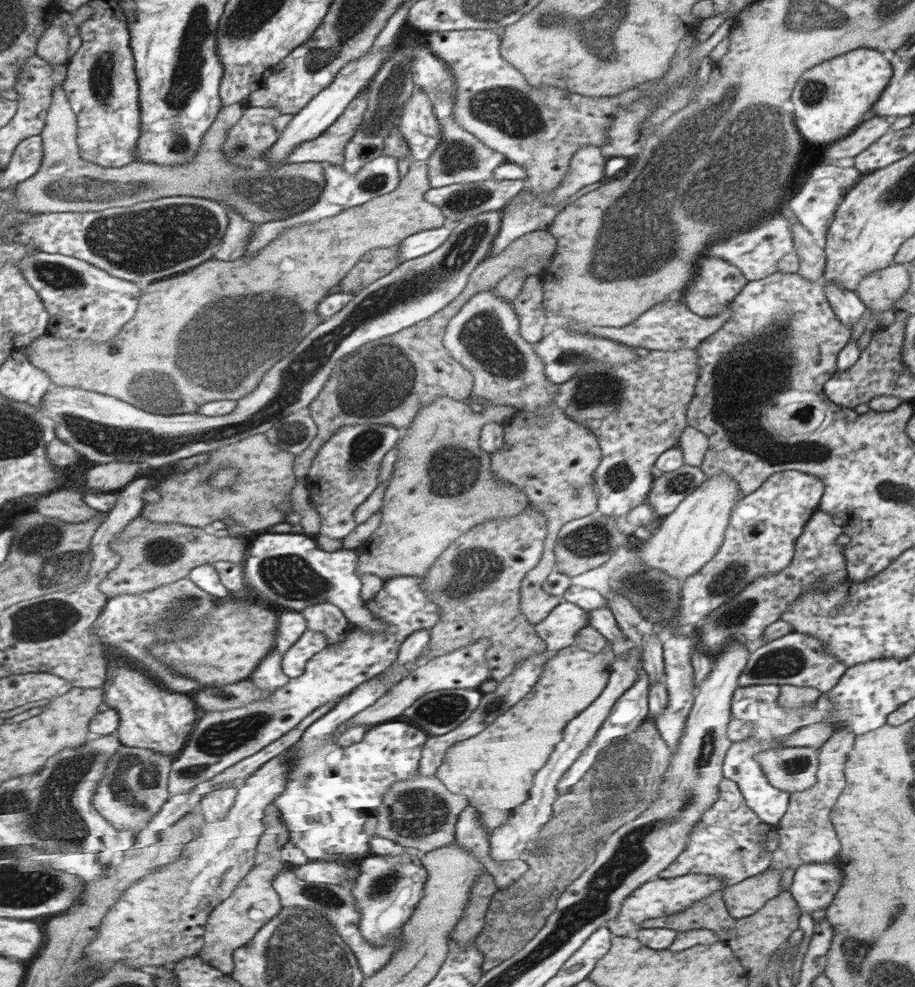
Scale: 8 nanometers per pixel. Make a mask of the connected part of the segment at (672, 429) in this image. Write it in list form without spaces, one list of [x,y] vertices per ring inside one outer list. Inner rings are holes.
[[[677,348],[677,350],[647,350],[647,356],[639,358],[635,356],[629,362],[617,362],[613,364],[611,360],[591,360],[587,362],[571,380],[555,386],[555,394],[553,394],[553,406],[557,406],[559,410],[563,410],[565,416],[571,416],[571,420],[575,420],[577,424],[587,424],[587,428],[595,434],[595,438],[599,438],[599,444],[603,448],[603,464],[599,464],[599,472],[595,472],[595,488],[599,488],[599,512],[605,516],[617,516],[623,520],[623,516],[643,504],[651,492],[653,486],[653,476],[651,476],[651,468],[657,464],[659,456],[663,456],[663,452],[671,452],[671,448],[677,448],[679,438],[683,436],[683,432],[689,428],[687,416],[697,392],[697,384],[699,384],[699,352],[697,348]]]

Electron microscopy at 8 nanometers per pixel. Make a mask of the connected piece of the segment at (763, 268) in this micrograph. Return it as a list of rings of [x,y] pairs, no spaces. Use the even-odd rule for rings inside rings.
[[[779,216],[779,218],[763,220],[763,224],[757,224],[755,228],[749,228],[747,232],[737,232],[733,236],[729,236],[727,240],[719,240],[719,244],[713,244],[707,250],[707,256],[725,260],[725,262],[737,266],[743,272],[743,276],[747,278],[747,282],[751,282],[751,280],[761,280],[765,276],[775,274],[777,262],[785,254],[791,254],[793,250],[795,250],[795,244],[793,244],[791,222],[785,220],[783,216]]]

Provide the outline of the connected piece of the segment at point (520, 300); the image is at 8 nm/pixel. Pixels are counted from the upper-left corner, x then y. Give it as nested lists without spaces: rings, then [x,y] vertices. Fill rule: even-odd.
[[[531,274],[523,282],[519,294],[511,300],[511,306],[519,320],[519,334],[529,344],[537,344],[547,334],[547,324],[551,322],[549,316],[543,312],[543,288],[541,278]]]

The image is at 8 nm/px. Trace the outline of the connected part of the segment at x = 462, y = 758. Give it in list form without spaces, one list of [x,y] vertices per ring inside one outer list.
[[[623,632],[617,634],[615,640],[607,640],[599,652],[589,652],[573,644],[571,648],[551,654],[551,658],[543,664],[539,682],[523,700],[515,704],[515,708],[503,712],[481,734],[451,746],[443,756],[443,764],[439,766],[435,778],[439,778],[453,794],[465,796],[469,806],[477,810],[477,820],[487,838],[497,828],[507,824],[517,806],[529,800],[533,778],[561,742],[567,722],[575,720],[577,714],[589,708],[589,704],[593,704],[593,700],[597,700],[607,686],[611,678],[611,664],[615,662],[613,644],[617,642],[627,642]]]

